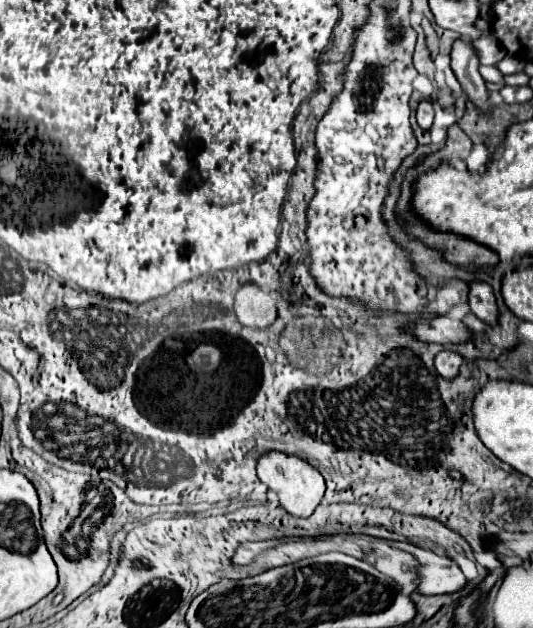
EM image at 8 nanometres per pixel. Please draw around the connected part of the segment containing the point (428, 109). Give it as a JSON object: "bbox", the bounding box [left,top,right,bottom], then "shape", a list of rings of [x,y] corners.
{"bbox":[417,97,435,129],"shape":[[[425,97],[419,101],[419,107],[417,107],[417,123],[423,127],[423,129],[429,129],[433,125],[433,117],[435,117],[435,103],[431,97]]]}

